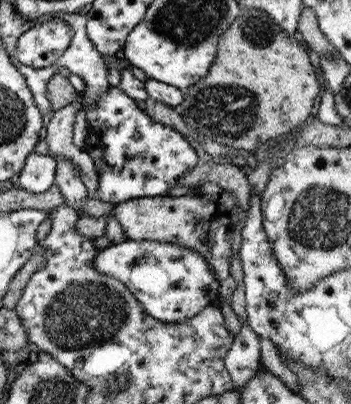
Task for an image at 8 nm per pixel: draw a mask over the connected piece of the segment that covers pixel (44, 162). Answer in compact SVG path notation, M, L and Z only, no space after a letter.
M32 152L26 156L18 172L18 187L40 195L53 185L55 170L56 162L52 156Z

